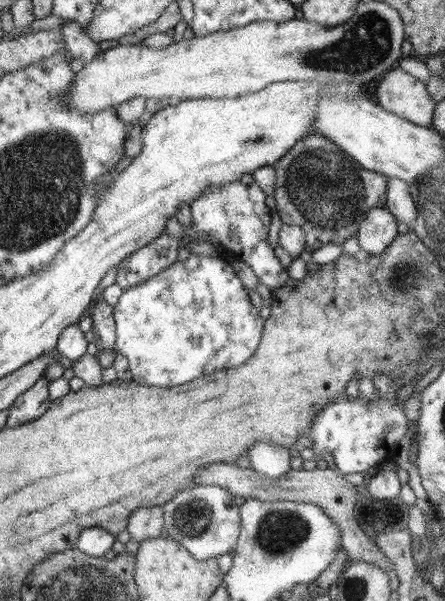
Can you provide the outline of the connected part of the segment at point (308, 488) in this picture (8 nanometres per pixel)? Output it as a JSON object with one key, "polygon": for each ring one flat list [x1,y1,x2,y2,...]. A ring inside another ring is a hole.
{"polygon":[[216,462,207,464,201,468,195,476,194,484,198,485,216,485,224,488,234,496,242,496,246,499,294,501,308,504,315,504,332,519,332,522,339,528,342,537,342,547,347,554,349,562,361,561,380,568,382,571,390,571,393,569,392,562,380,552,378,546,372,539,366,538,366,533,360,530,359,524,356,522,353,510,360,495,356,491,356,487,350,483,342,471,334,471,327,467,326,469,313,470,294,470,290,469,284,476,271,478,262,476,254,469,245,469,237,464,230,465,226,463]]}

